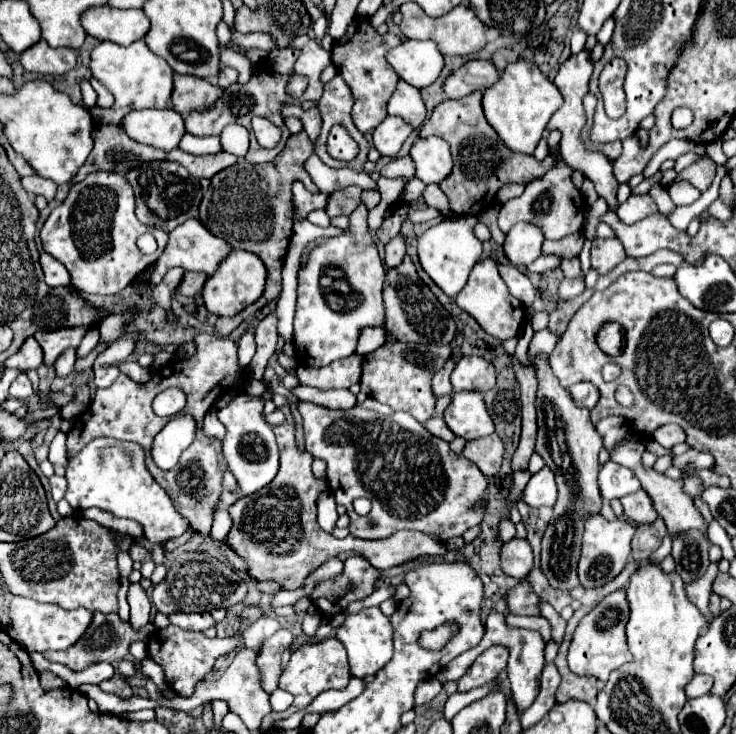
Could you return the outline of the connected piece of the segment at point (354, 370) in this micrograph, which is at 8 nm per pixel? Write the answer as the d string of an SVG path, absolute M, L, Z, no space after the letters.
M352 354L348 358L328 364L326 368L298 366L296 374L302 384L316 386L322 390L332 390L332 388L348 388L352 384L358 384L360 366L362 366L362 358L358 354Z

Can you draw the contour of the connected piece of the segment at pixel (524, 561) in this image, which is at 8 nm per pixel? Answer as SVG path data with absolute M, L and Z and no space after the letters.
M512 538L500 550L500 568L504 574L522 580L532 570L532 550L526 540Z

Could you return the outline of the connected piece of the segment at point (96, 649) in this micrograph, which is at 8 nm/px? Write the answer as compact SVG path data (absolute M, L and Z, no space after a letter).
M96 612L94 614L94 620L88 626L88 630L86 630L86 634L84 634L82 640L78 640L70 650L64 650L64 652L46 652L44 658L52 660L52 662L66 664L74 672L84 670L84 668L88 668L90 664L96 664L96 662L118 662L118 660L122 660L122 658L128 656L128 648L130 648L132 642L150 638L154 634L154 630L156 630L154 624L146 624L140 630L134 630L130 626L130 622L120 620L118 614L102 614L102 612Z

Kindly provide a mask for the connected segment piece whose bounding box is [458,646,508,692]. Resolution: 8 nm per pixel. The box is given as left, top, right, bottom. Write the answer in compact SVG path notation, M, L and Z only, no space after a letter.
M490 646L486 648L466 670L466 674L458 682L458 692L468 692L476 686L482 686L494 680L508 662L508 648L506 646Z

